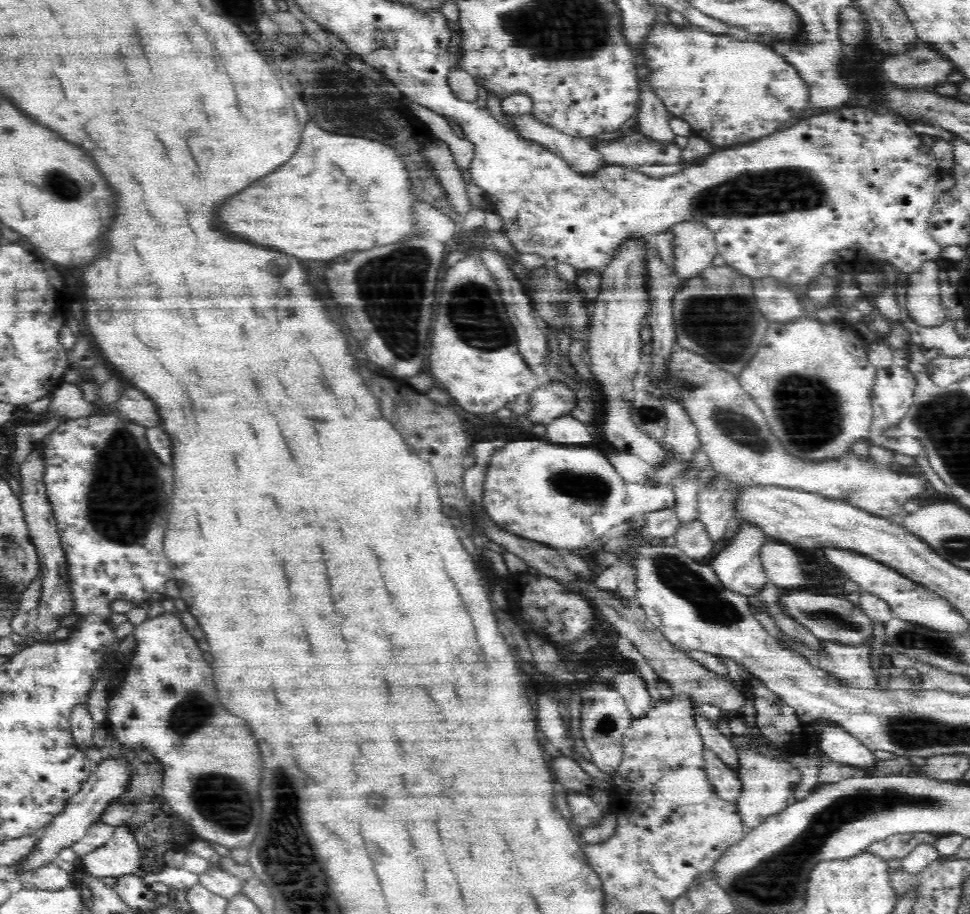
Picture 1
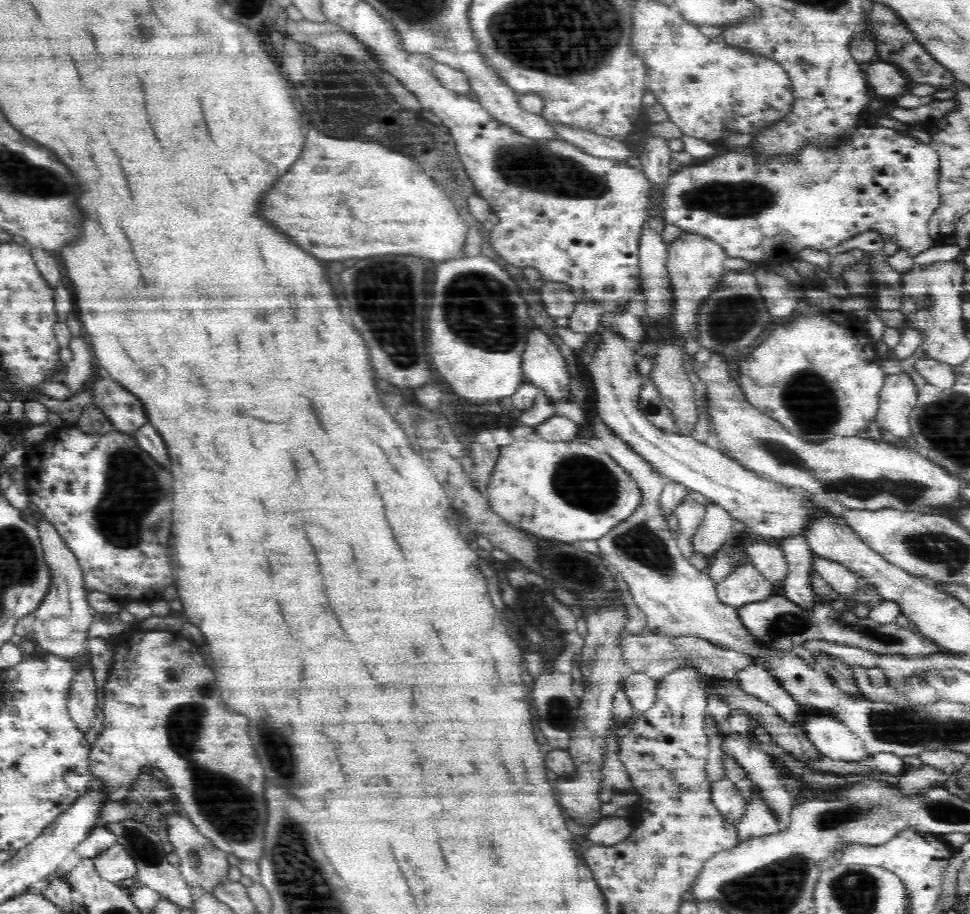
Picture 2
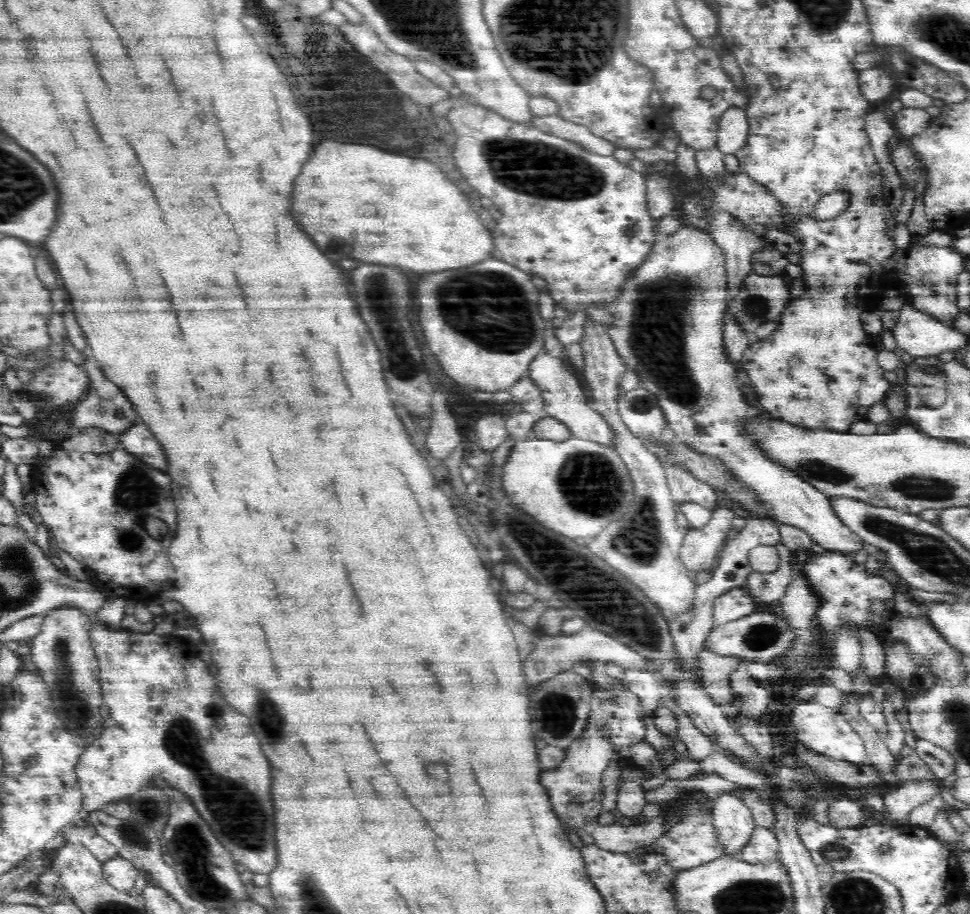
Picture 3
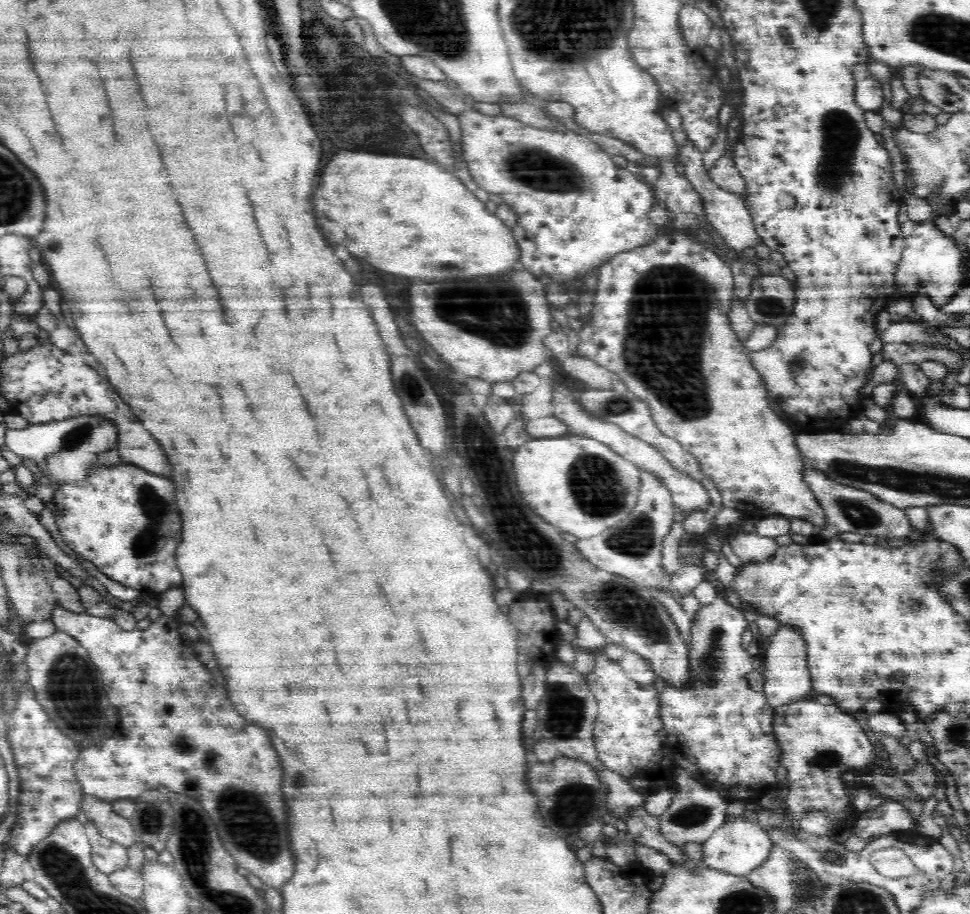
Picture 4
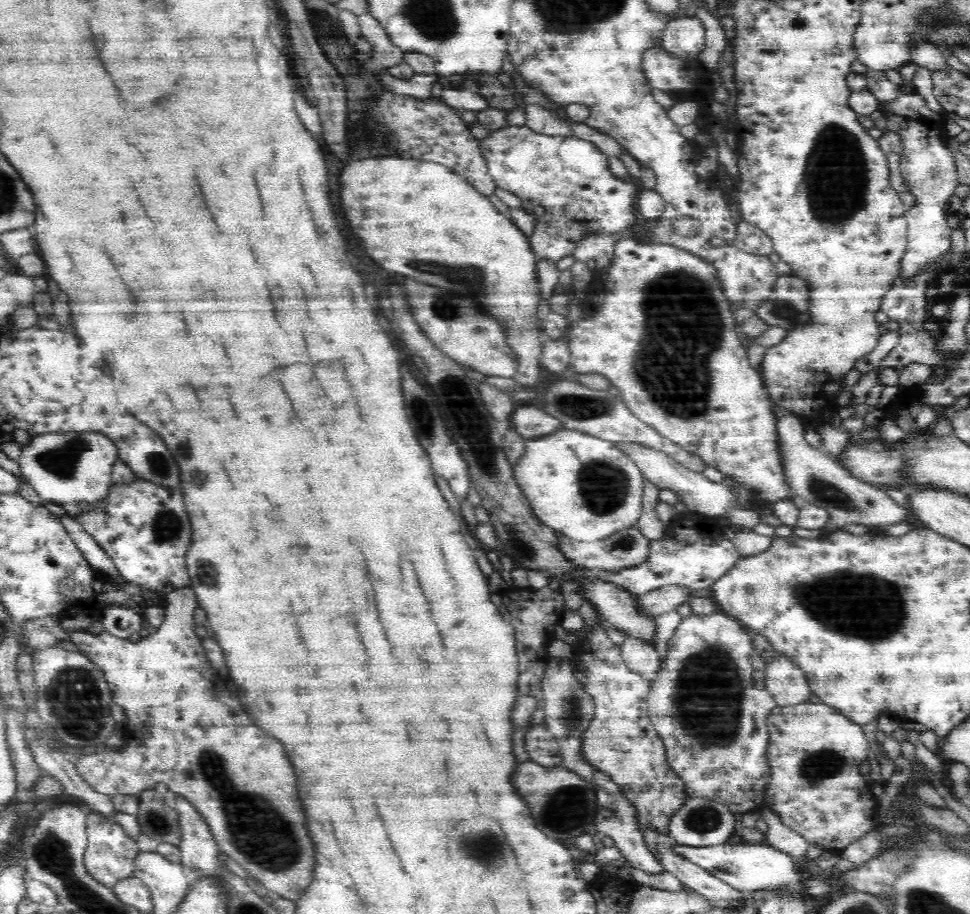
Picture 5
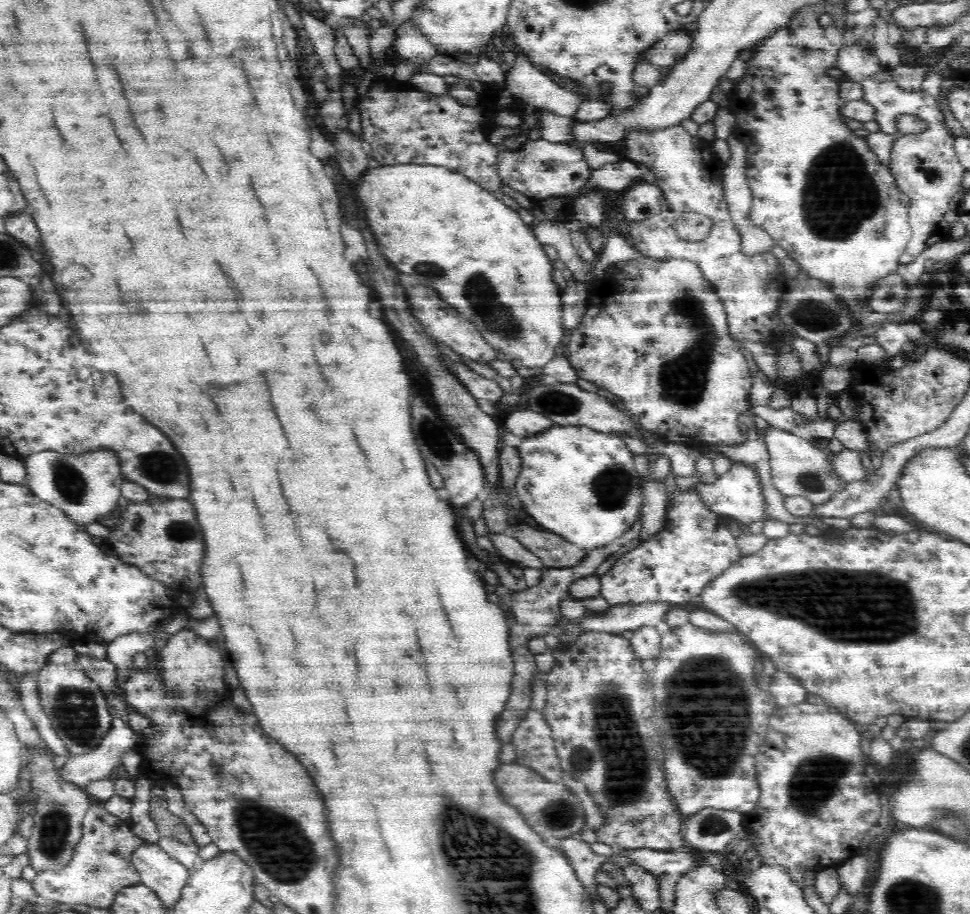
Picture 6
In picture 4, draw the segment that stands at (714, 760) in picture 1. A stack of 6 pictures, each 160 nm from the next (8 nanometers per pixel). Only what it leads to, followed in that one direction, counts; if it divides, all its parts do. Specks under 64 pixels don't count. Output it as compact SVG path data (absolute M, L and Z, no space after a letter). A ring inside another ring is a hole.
M724 816L724 824L718 826L717 830L705 841L706 858L705 866L710 868L720 868L724 872L734 872L740 876L745 876L748 870L764 862L771 848L770 838L766 835L764 828L756 822L750 822L742 816Z

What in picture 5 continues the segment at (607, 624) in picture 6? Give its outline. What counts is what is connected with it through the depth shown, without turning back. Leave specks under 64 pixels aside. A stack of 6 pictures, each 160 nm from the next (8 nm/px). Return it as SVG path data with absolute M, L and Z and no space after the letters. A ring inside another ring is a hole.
M664 584L660 588L639 595L639 603L652 614L666 612L670 608L676 608L679 604L686 602L692 596L687 584Z

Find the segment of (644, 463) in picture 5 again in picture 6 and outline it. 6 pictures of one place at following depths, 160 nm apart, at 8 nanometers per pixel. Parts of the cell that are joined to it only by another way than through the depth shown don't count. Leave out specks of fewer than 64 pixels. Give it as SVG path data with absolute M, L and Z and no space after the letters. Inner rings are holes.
M740 463L733 464L731 469L720 475L714 482L697 482L693 485L694 495L698 495L711 513L731 516L735 522L749 524L762 519L762 493L756 473Z

